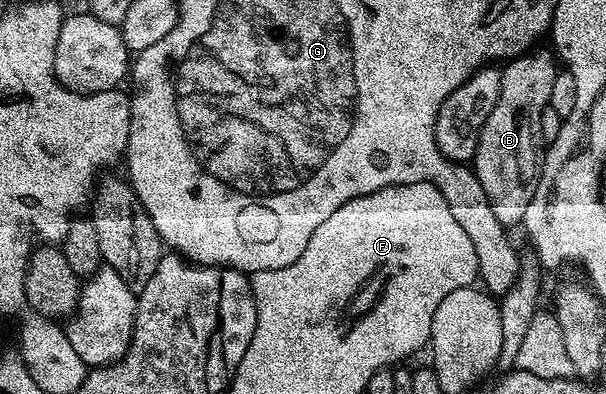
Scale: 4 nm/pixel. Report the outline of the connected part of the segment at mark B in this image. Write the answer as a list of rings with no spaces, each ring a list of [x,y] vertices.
[[[533,48],[519,58],[513,58],[507,63],[508,67],[500,70],[500,99],[490,112],[486,124],[480,133],[474,169],[482,188],[486,188],[489,204],[494,208],[494,216],[506,228],[523,223],[526,208],[530,200],[534,200],[534,192],[540,183],[540,167],[542,165],[542,139],[540,135],[540,121],[543,110],[548,108],[550,92],[554,88],[554,80],[558,73],[558,62],[553,51]]]

